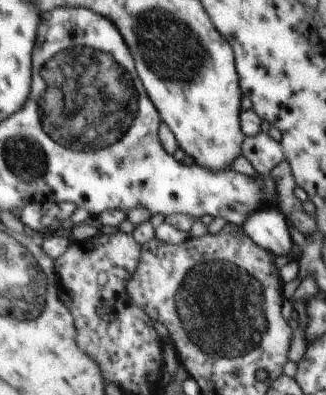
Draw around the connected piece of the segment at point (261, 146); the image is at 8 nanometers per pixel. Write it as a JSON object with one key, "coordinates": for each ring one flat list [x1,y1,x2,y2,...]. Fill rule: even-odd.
{"coordinates":[[262,132,248,136,243,146,243,156,250,161,257,173,270,176,272,170,285,160,284,146]]}

